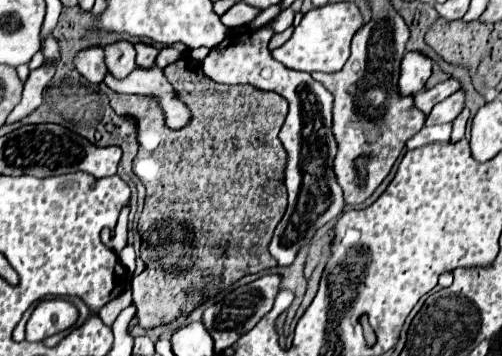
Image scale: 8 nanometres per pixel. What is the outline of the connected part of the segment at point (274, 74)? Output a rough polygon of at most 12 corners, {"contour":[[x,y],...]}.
{"contour":[[272,27],[202,61],[216,83],[276,91],[288,209],[270,243],[290,265],[342,213],[332,95],[272,59]]}

